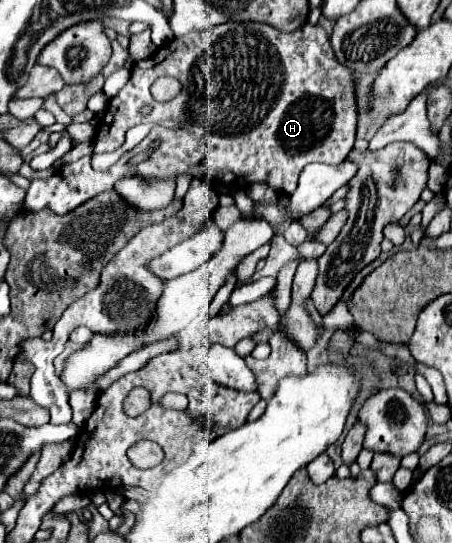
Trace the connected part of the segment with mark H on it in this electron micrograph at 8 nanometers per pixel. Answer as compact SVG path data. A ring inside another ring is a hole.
M230 21L230 23L222 23L222 25L218 25L218 27L212 27L212 29L204 31L204 33L192 33L190 43L186 43L186 41L172 41L172 43L160 47L150 59L140 61L140 63L134 63L134 65L132 65L132 77L130 77L130 81L120 89L120 93L118 93L116 97L110 99L108 109L106 109L104 117L102 117L100 123L98 123L98 131L96 131L96 139L94 139L94 153L108 153L108 151L118 149L118 147L124 143L124 133L126 133L130 127L138 125L138 123L144 123L144 121L166 121L166 119L174 119L174 121L182 123L182 129L180 129L180 131L170 131L170 129L164 129L164 127L154 127L154 129L150 131L150 135L148 135L134 151L126 153L118 163L114 163L112 169L110 169L108 173L94 173L94 169L90 167L90 155L86 155L86 157L82 157L80 161L76 161L76 163L64 165L64 167L56 173L56 179L32 179L32 183L30 183L30 187L28 187L28 193L26 193L26 199L24 199L24 209L26 209L26 211L50 209L50 211L56 213L56 215L66 215L66 213L74 211L78 205L82 205L82 203L86 203L88 199L92 199L94 195L112 189L114 183L116 183L118 179L122 179L122 177L132 177L132 175L140 175L140 177L176 177L176 175L182 175L182 173L188 173L188 171L190 171L192 177L204 177L204 175L216 177L216 175L218 175L218 179L224 181L224 183L226 183L226 171L228 171L228 173L232 175L228 183L238 185L238 187L242 187L242 189L246 189L246 187L252 185L252 183L264 181L264 183L268 183L274 191L290 195L290 193L296 189L300 171L302 171L308 163L330 163L330 165L334 165L334 163L342 163L342 159L346 159L346 155L350 153L350 149L352 149L352 145L354 145L354 139L356 139L356 125L358 125L356 77L354 77L354 73L352 73L348 67L344 67L344 65L340 65L340 63L336 61L334 51L332 51L332 47L330 47L330 39L328 39L326 31L324 31L320 25L310 25L310 23L306 23L304 27L300 27L300 29L292 31L292 33L282 33L282 31L278 31L278 29L270 27L270 25L262 25L262 23L252 23L252 21L248 21L248 23L234 23L234 21ZM160 75L172 75L172 77L176 77L176 79L182 83L182 91L180 91L172 101L168 101L168 103L156 103L156 101L152 99L152 95L150 95L150 85L152 85ZM142 105L152 105L152 107L154 107L154 111L152 111L150 117L140 117L138 111L142 109ZM154 139L160 139L160 141L162 141L162 143L154 149L154 153L152 153L146 161L140 161L138 165L130 165L130 159L132 159L134 155L138 155L138 153L144 153L144 151L148 149L148 145L150 145Z

